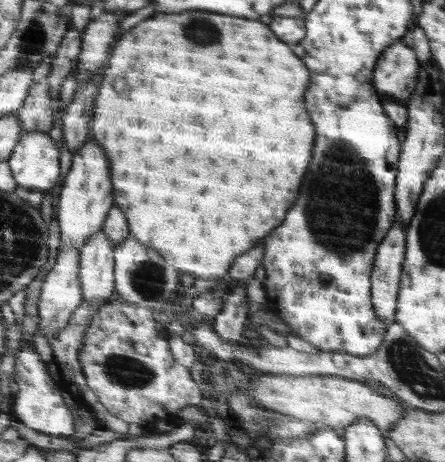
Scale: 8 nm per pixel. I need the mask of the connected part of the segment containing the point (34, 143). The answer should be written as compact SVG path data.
M35 130L22 135L7 161L17 186L26 190L48 190L60 178L60 154L48 134Z

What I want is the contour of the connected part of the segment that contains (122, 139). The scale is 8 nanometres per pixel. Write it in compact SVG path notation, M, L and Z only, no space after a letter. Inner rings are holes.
M178 12L178 14L154 14L150 17L150 20L140 21L133 28L124 31L124 34L116 41L112 57L107 60L103 70L105 71L105 79L102 80L101 91L98 93L98 98L94 101L94 116L90 120L90 132L89 138L92 141L96 141L102 150L106 152L108 160L110 160L110 172L114 172L114 202L115 206L118 206L120 210L124 210L124 215L126 215L126 221L128 221L128 230L132 232L132 236L136 240L142 240L142 244L148 242L150 248L154 248L158 254L162 254L162 258L166 260L168 264L172 264L178 268L179 272L182 274L190 274L191 276L198 278L214 278L224 276L230 268L230 264L240 256L244 254L246 250L254 248L256 242L260 238L264 238L266 234L270 234L276 226L282 224L288 208L292 208L296 196L298 196L298 190L300 190L300 182L308 170L308 162L310 162L310 156L312 156L312 148L314 148L314 136L316 136L316 131L314 130L314 125L306 113L306 107L304 107L304 92L306 88L309 87L309 68L302 64L303 60L294 56L290 46L280 42L272 30L268 26L264 26L262 22L258 20L246 20L246 18L234 18L234 16L222 16L222 14L216 14L216 12Z

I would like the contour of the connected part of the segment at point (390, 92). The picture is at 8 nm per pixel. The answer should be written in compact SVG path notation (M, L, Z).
M397 40L381 55L373 72L374 89L386 97L406 104L417 89L418 60L402 40Z

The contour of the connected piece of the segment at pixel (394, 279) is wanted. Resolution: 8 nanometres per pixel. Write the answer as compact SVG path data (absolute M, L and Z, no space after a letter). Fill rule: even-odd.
M398 219L382 240L378 251L378 268L374 269L374 308L378 308L377 319L385 326L396 321L398 295L400 294L401 274L404 270L405 248L408 246L406 226Z

